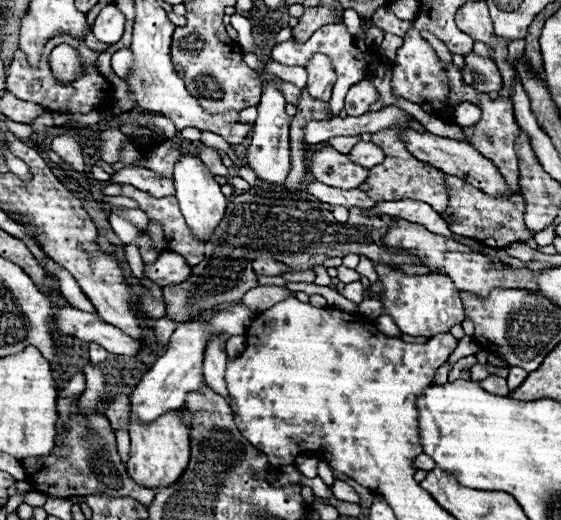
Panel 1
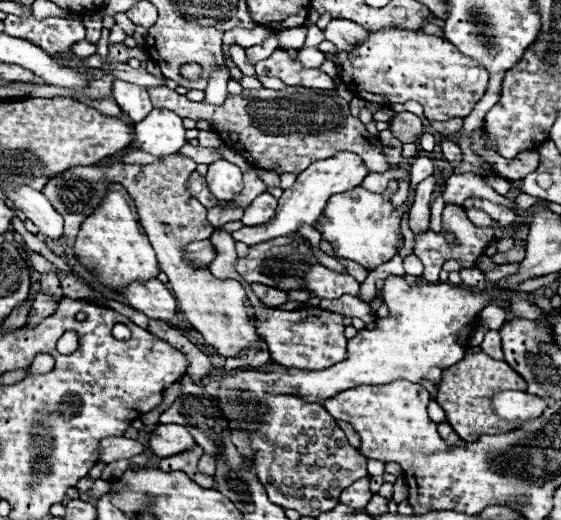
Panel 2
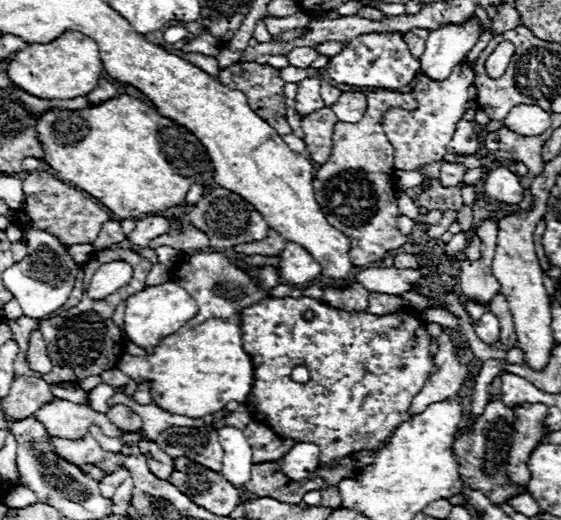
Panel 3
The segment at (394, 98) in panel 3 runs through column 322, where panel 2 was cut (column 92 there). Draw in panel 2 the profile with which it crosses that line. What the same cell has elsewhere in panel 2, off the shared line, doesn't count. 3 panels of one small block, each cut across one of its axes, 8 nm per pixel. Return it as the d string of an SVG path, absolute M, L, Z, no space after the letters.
M166 156L156 164L124 164L124 162L102 162L92 166L74 166L66 172L50 178L42 194L54 204L54 210L64 218L64 234L62 240L66 246L72 246L82 226L82 220L90 216L94 208L98 208L100 200L104 200L110 184L122 184L126 192L132 196L134 206L138 208L140 224L144 226L156 254L160 270L166 272L172 292L178 300L180 312L186 320L204 336L208 344L212 344L222 356L236 356L250 344L256 344L260 336L256 334L254 322L250 318L250 308L246 300L244 288L236 280L218 280L210 274L208 268L198 268L194 260L188 260L184 248L190 242L210 238L214 234L214 226L206 220L206 208L198 204L198 200L190 200L190 192L186 188L186 178L196 170L196 164L184 156Z

